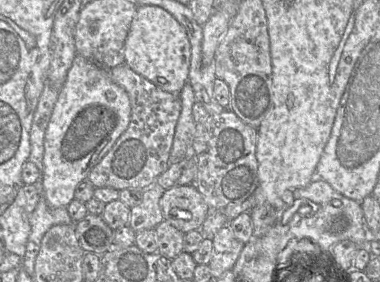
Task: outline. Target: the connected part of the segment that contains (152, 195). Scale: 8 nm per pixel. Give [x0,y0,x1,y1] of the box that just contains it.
[128,184,165,233]

